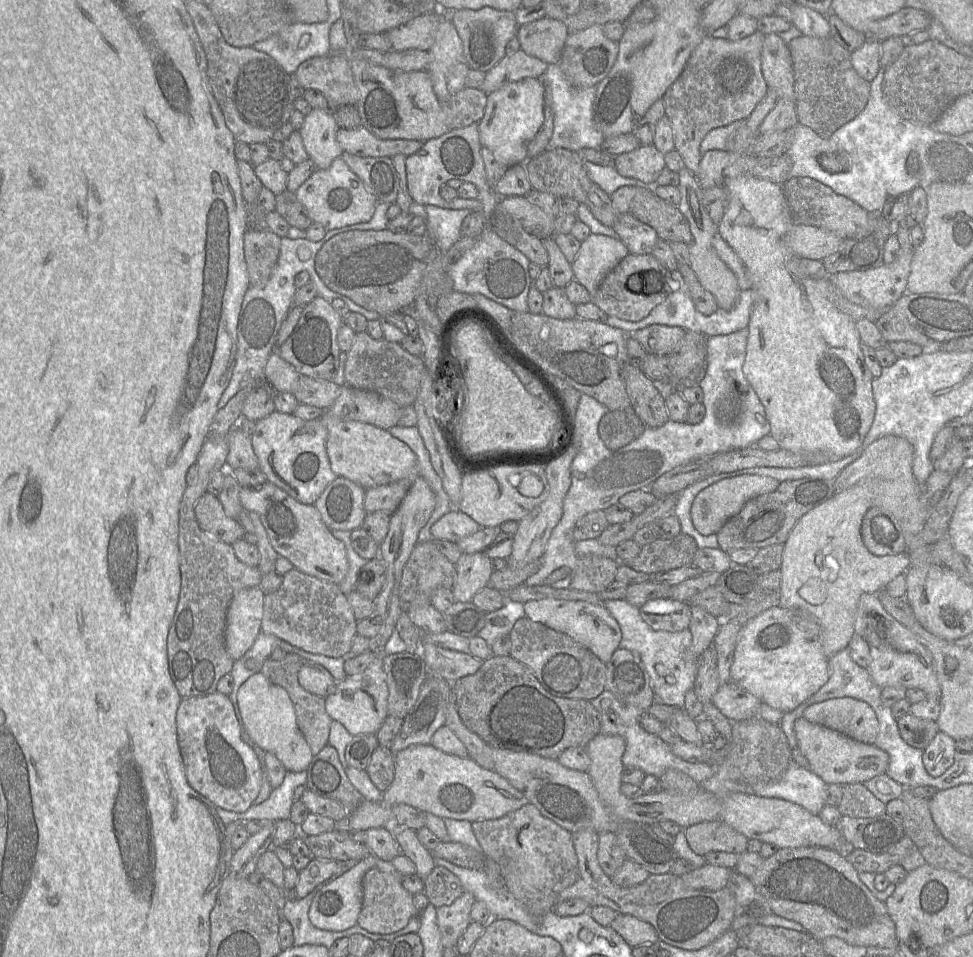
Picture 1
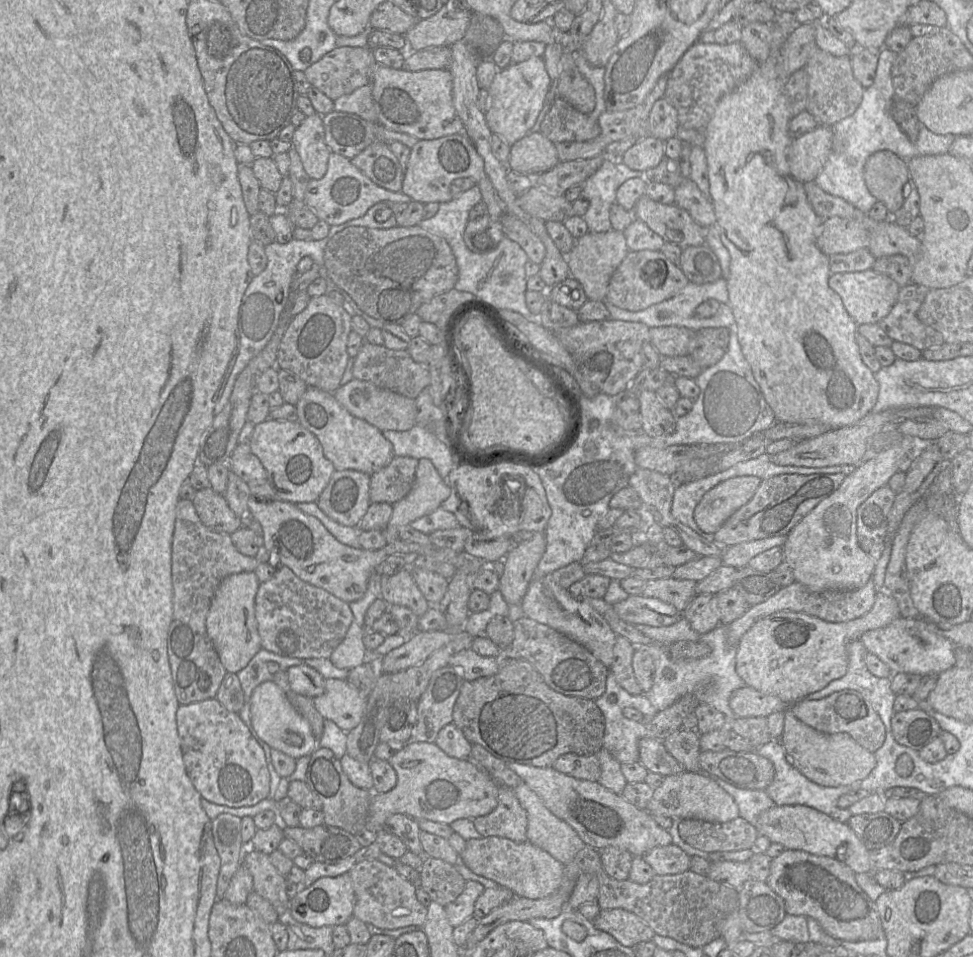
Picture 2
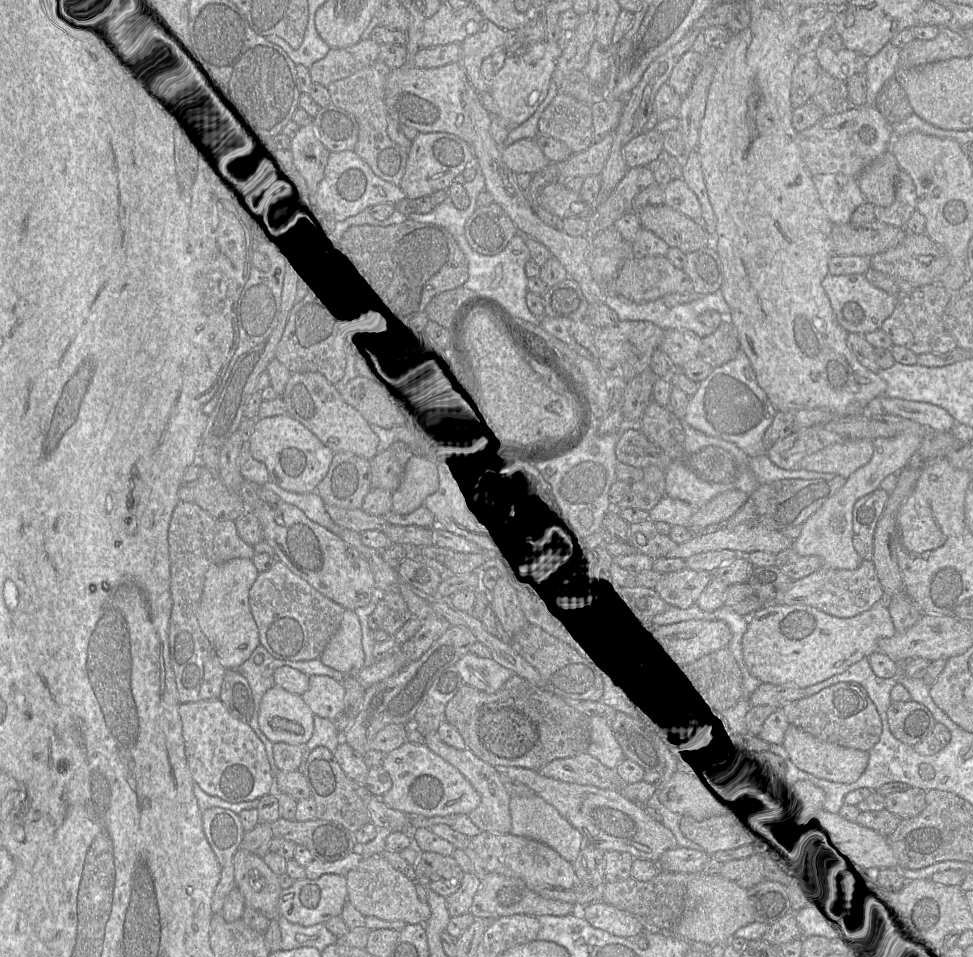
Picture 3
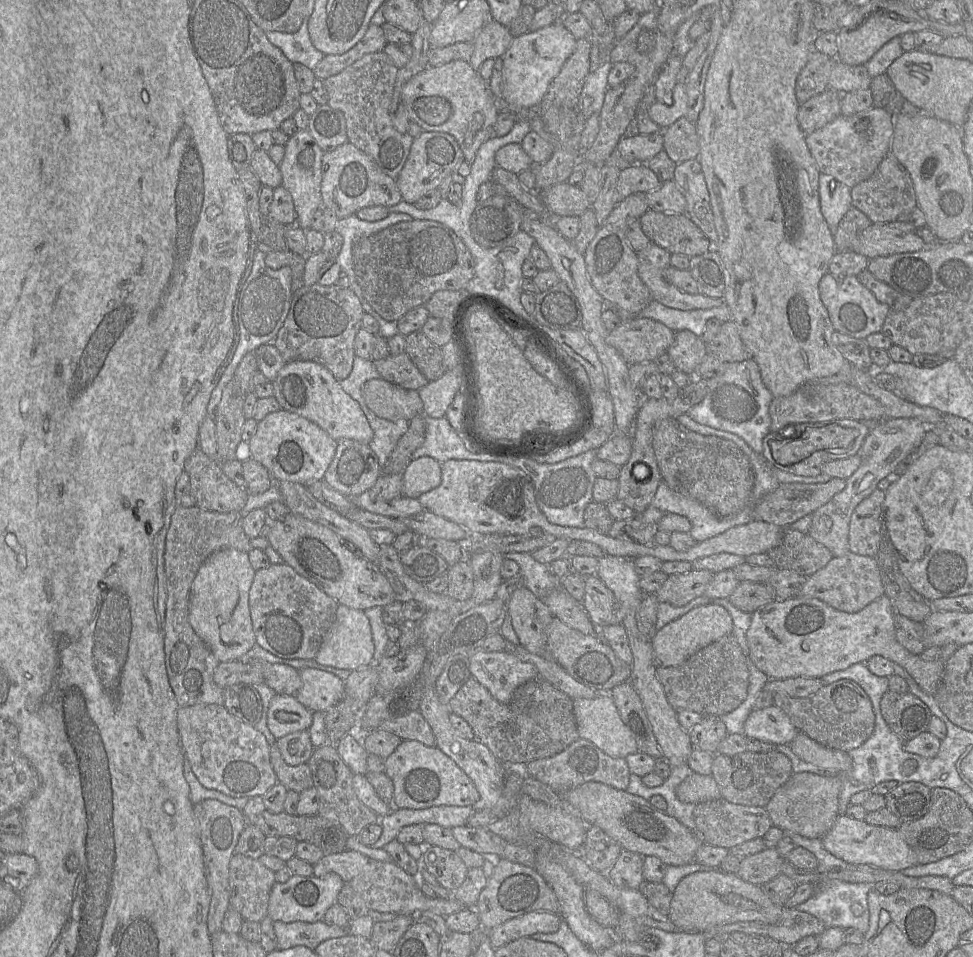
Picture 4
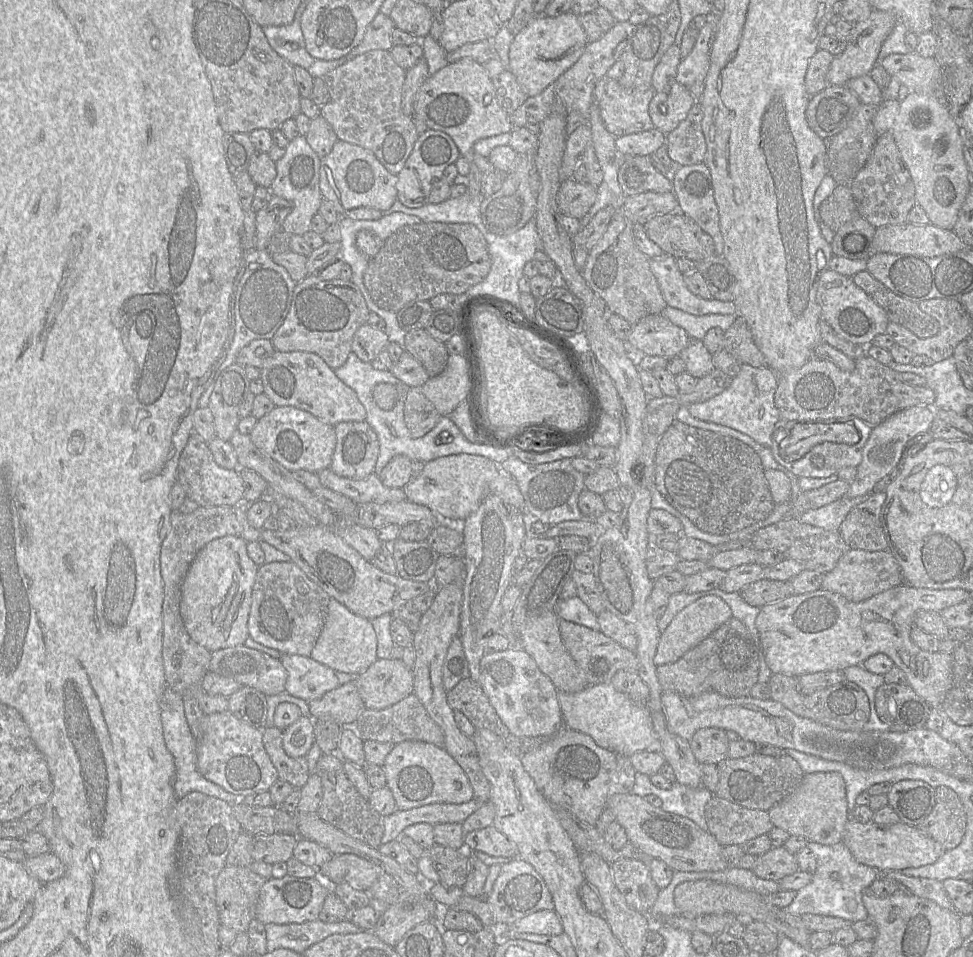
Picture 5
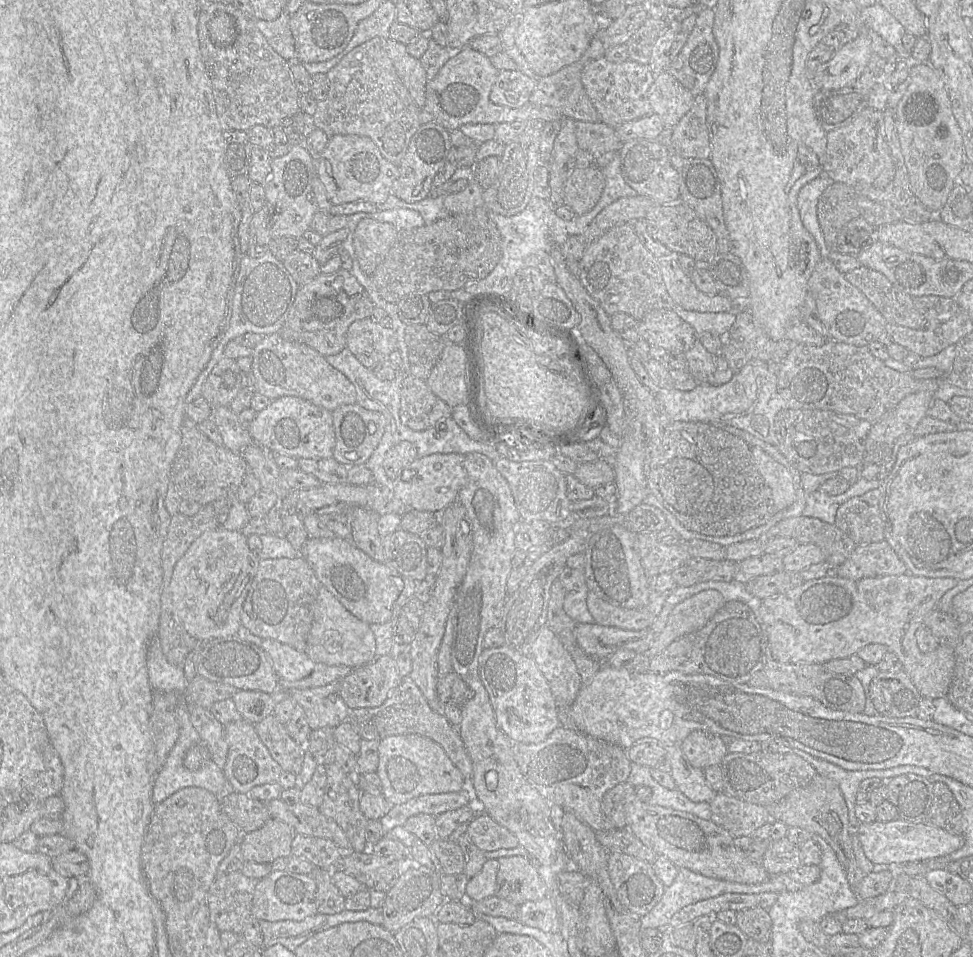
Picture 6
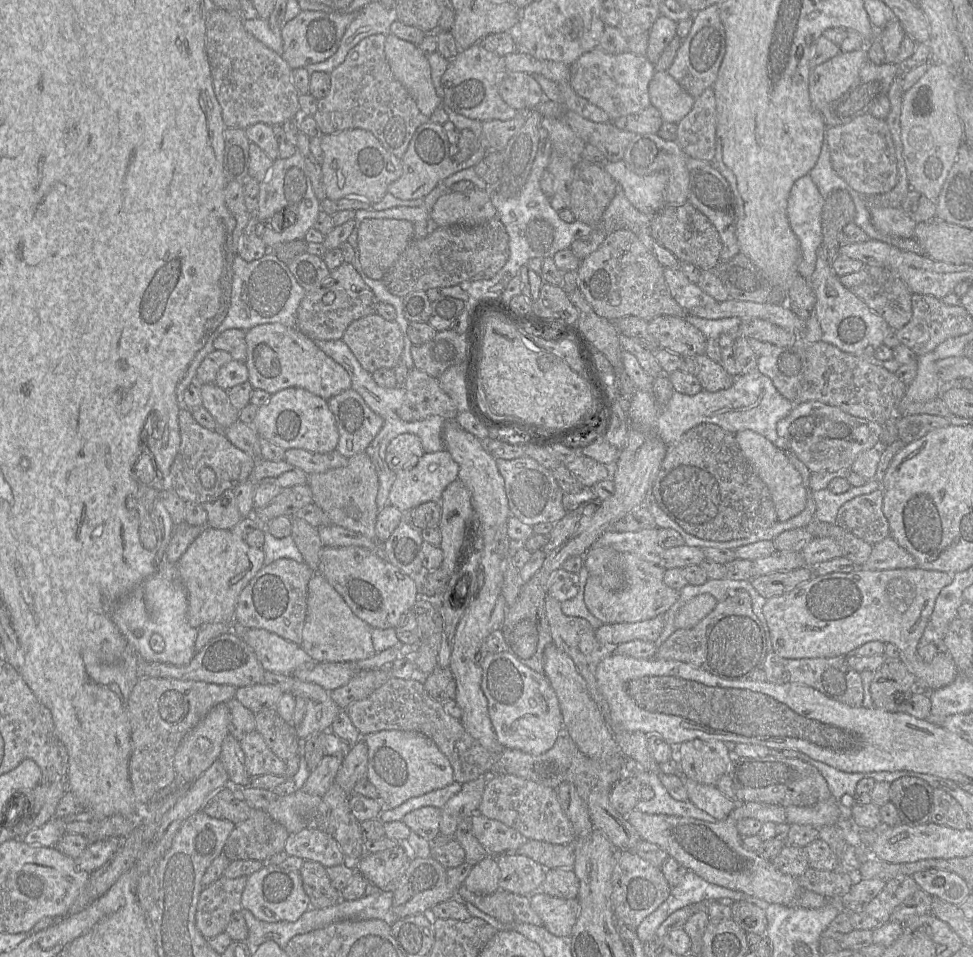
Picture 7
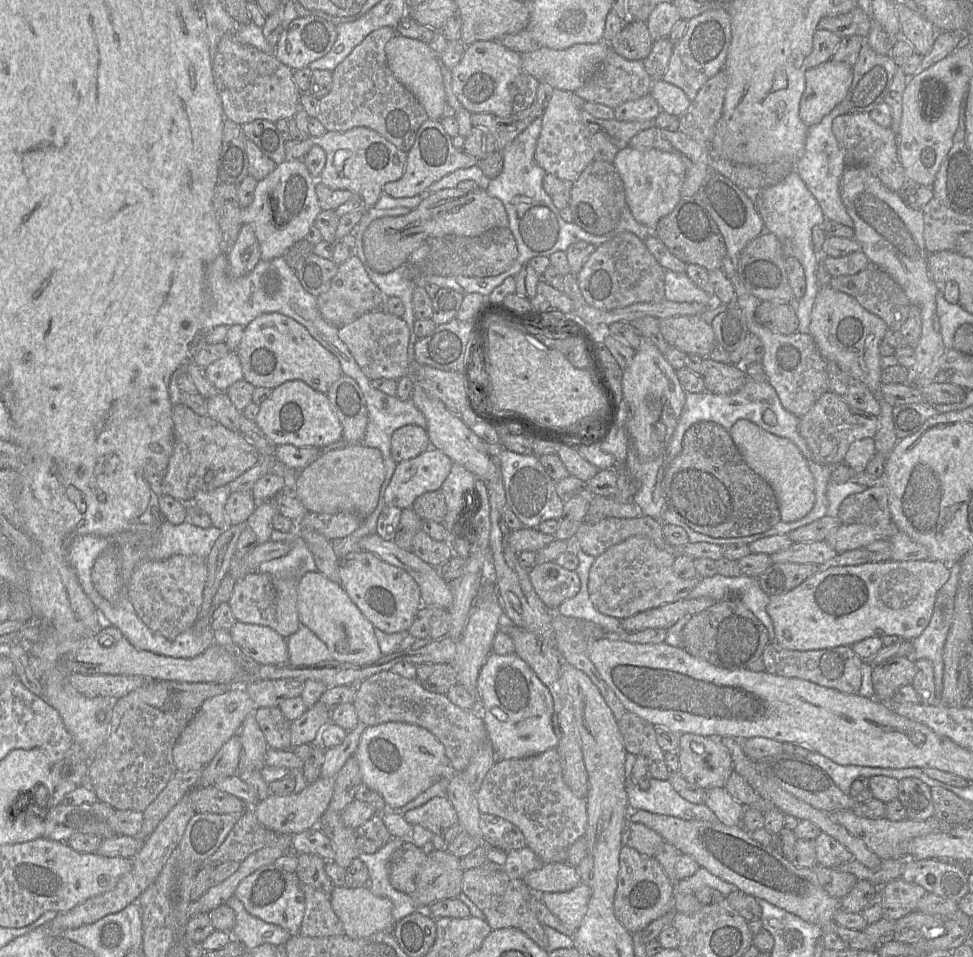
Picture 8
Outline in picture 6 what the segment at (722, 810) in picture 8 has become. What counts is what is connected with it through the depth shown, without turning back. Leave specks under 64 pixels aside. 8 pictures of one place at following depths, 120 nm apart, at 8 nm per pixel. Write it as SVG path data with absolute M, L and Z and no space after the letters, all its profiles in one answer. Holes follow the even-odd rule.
M680 745L667 747L667 759L672 766L671 776L676 786L693 802L711 802L717 792L708 784L704 770L693 767L684 756Z

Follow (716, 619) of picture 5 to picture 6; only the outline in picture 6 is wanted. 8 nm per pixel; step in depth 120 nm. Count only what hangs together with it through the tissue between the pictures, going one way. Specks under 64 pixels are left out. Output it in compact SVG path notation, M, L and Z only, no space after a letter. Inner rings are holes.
M705 590L685 599L675 606L665 628L643 655L656 656L673 641L700 630L725 603L716 590Z

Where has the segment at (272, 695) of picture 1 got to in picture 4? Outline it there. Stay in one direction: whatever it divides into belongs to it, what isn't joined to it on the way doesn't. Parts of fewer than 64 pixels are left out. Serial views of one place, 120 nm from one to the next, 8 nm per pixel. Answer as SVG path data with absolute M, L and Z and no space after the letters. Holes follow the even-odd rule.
M276 694L269 705L267 725L276 739L290 733L309 730L312 712L295 696Z

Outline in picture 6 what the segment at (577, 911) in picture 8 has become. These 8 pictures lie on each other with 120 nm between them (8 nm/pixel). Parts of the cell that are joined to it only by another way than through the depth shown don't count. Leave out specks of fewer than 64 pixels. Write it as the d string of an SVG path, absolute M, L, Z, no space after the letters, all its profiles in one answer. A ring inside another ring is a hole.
M550 897L521 904L518 911L518 921L545 933L560 933L559 916Z

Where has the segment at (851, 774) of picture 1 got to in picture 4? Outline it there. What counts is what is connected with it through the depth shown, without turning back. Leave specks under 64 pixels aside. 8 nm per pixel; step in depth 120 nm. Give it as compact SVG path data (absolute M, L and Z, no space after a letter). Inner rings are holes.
M799 732L789 746L800 759L821 769L839 772L852 770L853 761L847 752L822 745L803 732Z

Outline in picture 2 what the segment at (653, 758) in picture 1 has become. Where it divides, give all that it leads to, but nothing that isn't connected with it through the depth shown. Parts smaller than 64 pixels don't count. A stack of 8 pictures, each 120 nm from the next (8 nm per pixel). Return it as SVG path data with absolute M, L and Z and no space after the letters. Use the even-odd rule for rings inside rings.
M609 671L606 680L605 692L597 699L593 700L596 706L601 710L605 719L605 732L603 738L603 747L607 749L620 763L631 763L639 761L638 742L641 738L656 738L652 731L651 722L658 712L645 697L645 695L631 695L624 690L615 680L613 674ZM616 695L616 701L611 703L609 696ZM624 708L634 708L642 713L642 722L630 720L623 715Z

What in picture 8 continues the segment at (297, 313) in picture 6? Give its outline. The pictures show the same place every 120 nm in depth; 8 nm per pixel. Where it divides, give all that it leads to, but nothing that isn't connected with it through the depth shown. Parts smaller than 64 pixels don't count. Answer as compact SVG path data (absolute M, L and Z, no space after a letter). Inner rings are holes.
M356 255L338 265L327 291L316 297L322 317L330 324L340 328L349 324L367 312L381 309L386 297L371 281L364 265Z

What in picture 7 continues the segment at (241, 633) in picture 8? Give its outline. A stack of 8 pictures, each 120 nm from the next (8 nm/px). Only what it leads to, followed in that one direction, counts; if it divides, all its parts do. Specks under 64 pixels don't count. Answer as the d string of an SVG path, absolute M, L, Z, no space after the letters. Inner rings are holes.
M246 629L242 639L252 648L265 671L292 675L317 663L300 645L265 629Z

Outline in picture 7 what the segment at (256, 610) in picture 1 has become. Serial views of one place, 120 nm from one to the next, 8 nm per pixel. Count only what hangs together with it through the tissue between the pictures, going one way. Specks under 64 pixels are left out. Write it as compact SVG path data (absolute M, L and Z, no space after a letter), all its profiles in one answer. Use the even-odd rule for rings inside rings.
M204 526L204 530L175 563L187 591L188 623L194 628L199 628L206 623L233 623L239 594L264 566L264 559L265 555L262 548L249 546L243 538L234 535L229 529L215 529Z

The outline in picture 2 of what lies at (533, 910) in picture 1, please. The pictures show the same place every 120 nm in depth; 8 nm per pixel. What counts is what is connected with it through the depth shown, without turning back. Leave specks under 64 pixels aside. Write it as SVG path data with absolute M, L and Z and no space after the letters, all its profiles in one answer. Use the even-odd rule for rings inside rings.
M499 784L496 808L472 821L483 837L499 836L516 842L527 841L527 813L514 795L513 789L503 784Z

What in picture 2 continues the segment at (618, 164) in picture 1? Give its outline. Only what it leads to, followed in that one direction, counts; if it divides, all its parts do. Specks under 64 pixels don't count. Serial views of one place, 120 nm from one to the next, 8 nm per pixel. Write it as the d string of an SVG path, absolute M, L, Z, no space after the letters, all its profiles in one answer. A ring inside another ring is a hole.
M648 135L637 141L621 161L632 170L646 172L656 167L665 156L665 141Z

